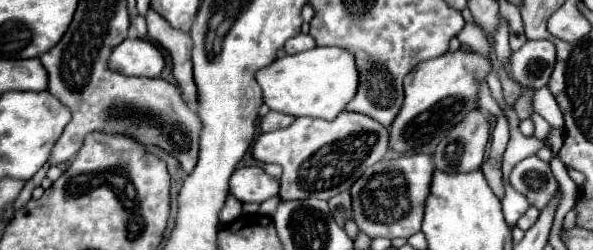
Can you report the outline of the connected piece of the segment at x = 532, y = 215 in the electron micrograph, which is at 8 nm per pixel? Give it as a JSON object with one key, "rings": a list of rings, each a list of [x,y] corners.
{"rings":[[[530,206],[528,208],[528,212],[518,220],[518,228],[522,228],[522,230],[528,230],[536,220],[538,220],[538,216],[540,216],[540,210],[538,208],[534,208],[534,206]]]}

